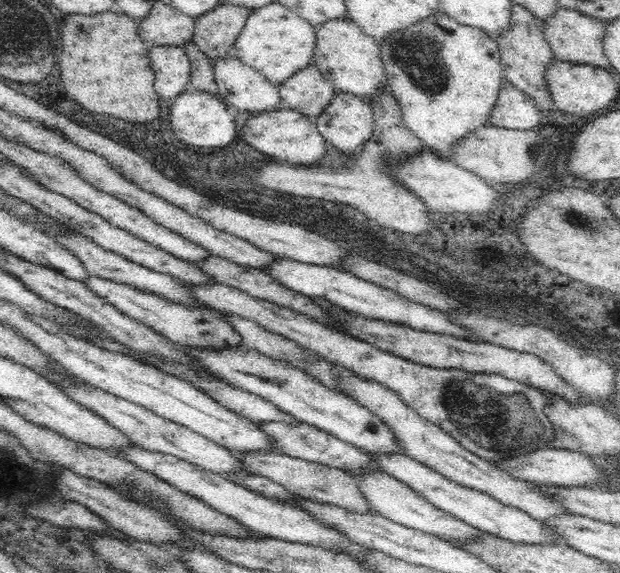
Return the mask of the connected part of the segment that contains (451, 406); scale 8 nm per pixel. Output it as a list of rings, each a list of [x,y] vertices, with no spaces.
[[[221,283],[187,286],[203,303],[217,310],[243,315],[283,334],[321,357],[350,370],[355,376],[376,382],[395,393],[419,417],[449,434],[463,448],[489,461],[501,463],[543,448],[550,448],[556,431],[545,412],[549,397],[528,384],[500,374],[471,372],[463,369],[442,369],[425,366],[379,349],[351,334],[327,327],[290,308],[277,306],[236,288]]]

